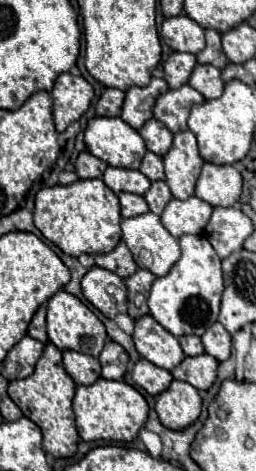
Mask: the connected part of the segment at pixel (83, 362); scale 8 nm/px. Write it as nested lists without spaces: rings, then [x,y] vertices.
[[[64,350],[62,364],[76,384],[94,384],[100,378],[100,362],[94,356]]]

